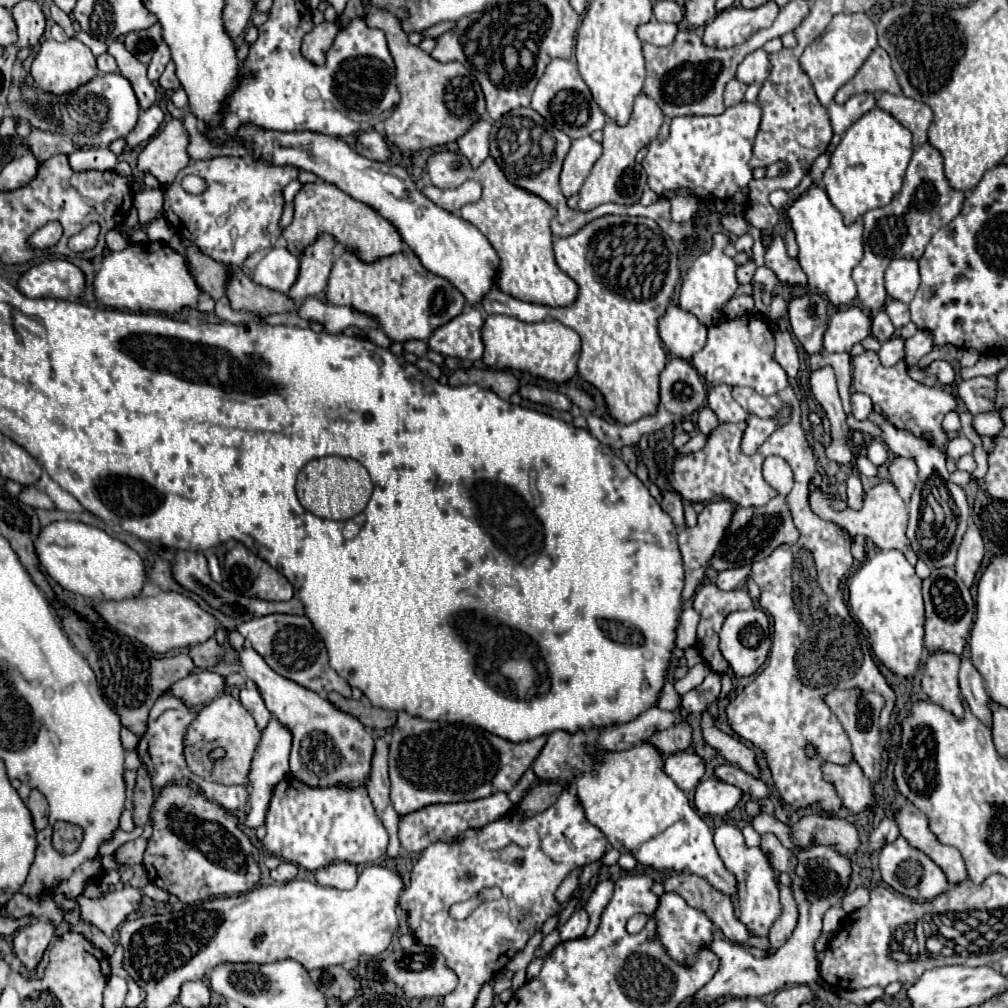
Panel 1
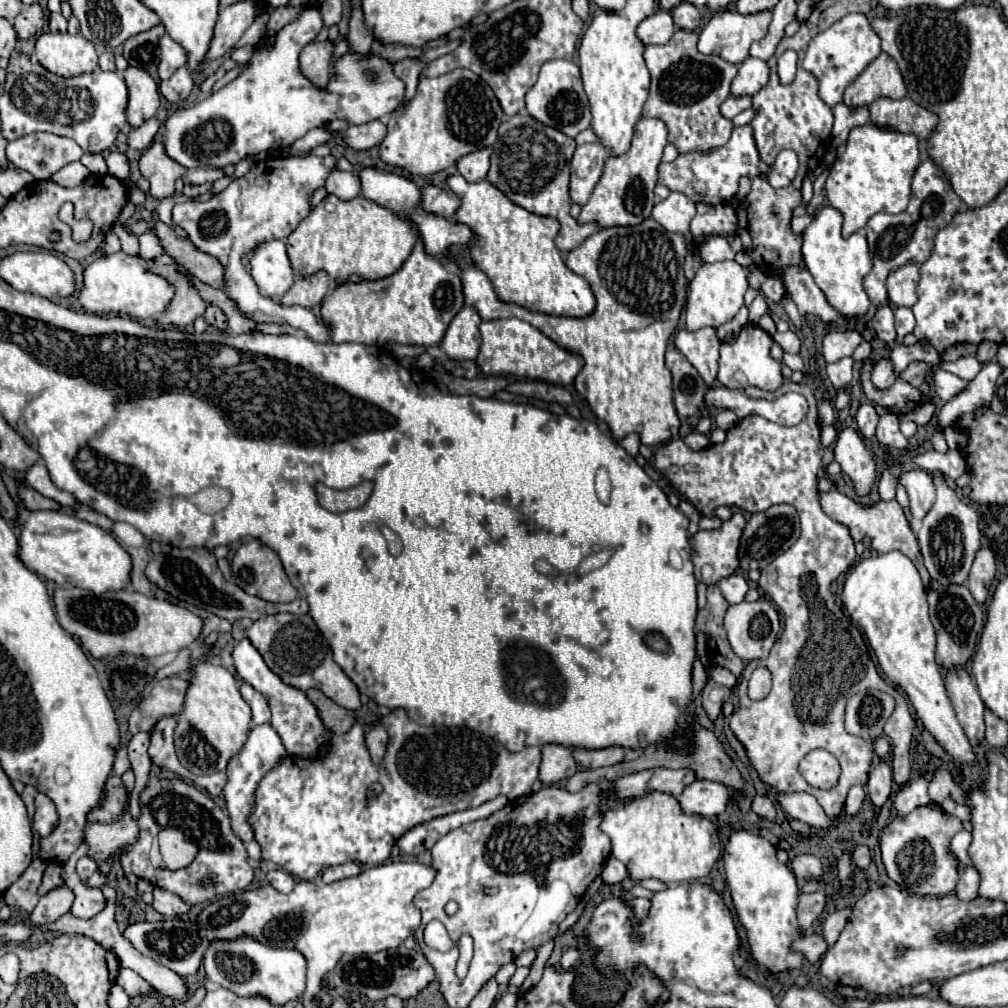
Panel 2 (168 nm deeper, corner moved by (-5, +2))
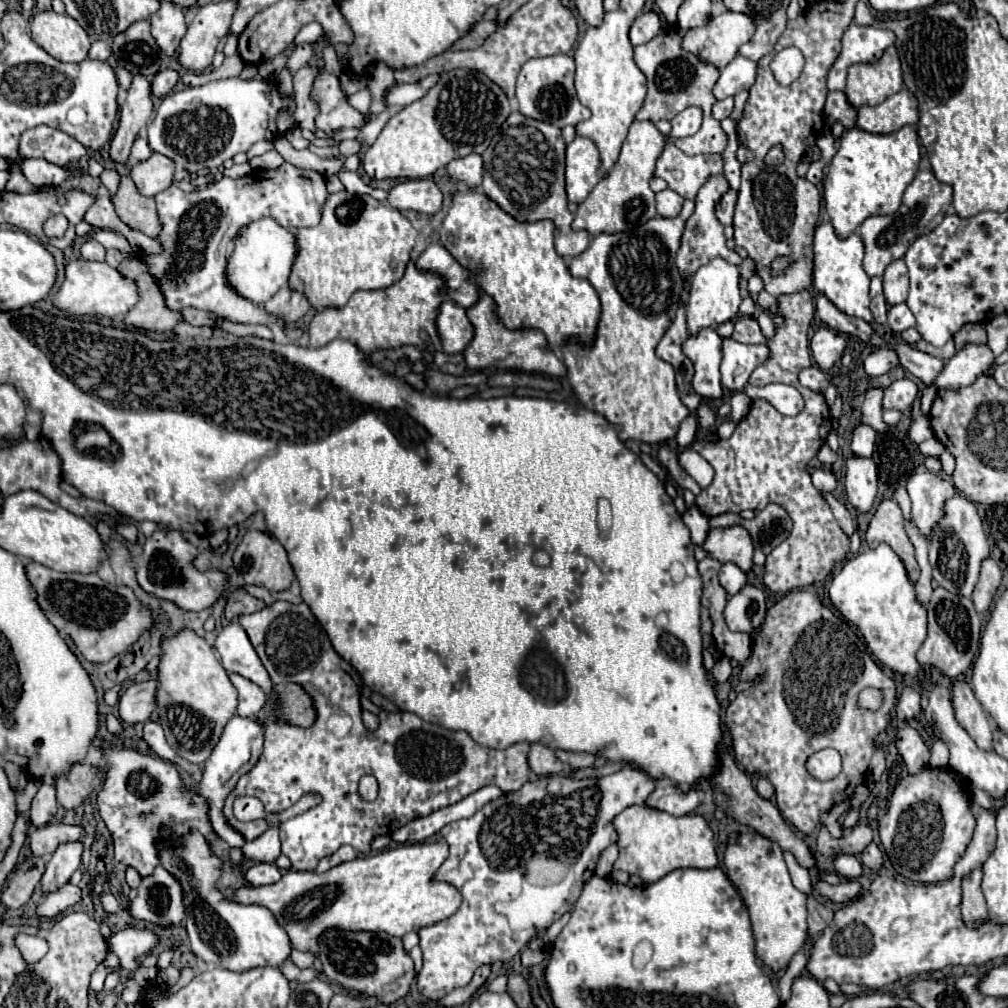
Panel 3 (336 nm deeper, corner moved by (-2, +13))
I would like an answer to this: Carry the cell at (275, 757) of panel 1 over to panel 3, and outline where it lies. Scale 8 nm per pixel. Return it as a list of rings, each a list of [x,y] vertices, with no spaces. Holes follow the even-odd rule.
[[[234,715],[228,721],[228,725],[224,727],[224,733],[222,733],[218,745],[214,747],[210,759],[202,767],[202,779],[200,779],[198,793],[204,795],[206,801],[210,803],[210,821],[212,821],[214,831],[230,847],[242,847],[246,843],[246,839],[238,831],[234,831],[234,827],[230,827],[230,823],[224,815],[224,801],[230,795],[230,791],[236,787],[238,779],[256,765],[256,761],[262,755],[262,747],[264,747],[264,723],[260,723],[256,717]]]

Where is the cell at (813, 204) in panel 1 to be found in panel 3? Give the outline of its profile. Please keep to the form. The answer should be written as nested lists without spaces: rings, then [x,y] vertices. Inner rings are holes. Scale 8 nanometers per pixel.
[[[824,221],[816,227],[816,233],[814,233],[814,289],[824,293],[846,315],[854,315],[870,323],[872,321],[872,315],[868,309],[870,277],[862,269],[862,259],[864,259],[864,243],[860,235],[852,233],[846,239],[840,239],[836,237],[830,221]]]

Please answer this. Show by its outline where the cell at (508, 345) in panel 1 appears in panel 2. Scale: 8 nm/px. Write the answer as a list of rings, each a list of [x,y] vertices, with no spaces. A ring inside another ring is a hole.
[[[519,318],[487,320],[481,322],[481,350],[477,356],[477,366],[487,376],[519,376],[531,380],[547,380],[551,384],[569,386],[583,366],[581,356],[571,354],[547,338],[541,330]]]

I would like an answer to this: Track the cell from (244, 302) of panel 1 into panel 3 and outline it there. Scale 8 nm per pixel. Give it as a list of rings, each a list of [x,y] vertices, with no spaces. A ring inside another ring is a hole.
[[[122,175],[118,193],[112,195],[112,201],[114,201],[118,217],[126,225],[140,229],[148,237],[160,235],[162,223],[156,211],[156,201],[152,197],[140,195],[130,175]]]

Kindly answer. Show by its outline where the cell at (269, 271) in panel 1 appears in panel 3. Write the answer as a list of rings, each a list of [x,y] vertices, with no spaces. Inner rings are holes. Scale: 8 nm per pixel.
[[[264,217],[250,223],[238,237],[236,249],[228,259],[228,281],[238,293],[258,305],[264,305],[282,285],[288,283],[290,267],[294,263],[294,235],[280,227],[274,219]]]

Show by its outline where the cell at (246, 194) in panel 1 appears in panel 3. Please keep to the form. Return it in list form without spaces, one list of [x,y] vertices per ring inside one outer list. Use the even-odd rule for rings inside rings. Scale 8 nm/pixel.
[[[282,163],[280,167],[270,169],[270,171],[258,171],[258,181],[256,181],[256,173],[252,173],[252,175],[244,175],[244,177],[236,177],[236,179],[222,177],[218,183],[214,183],[212,187],[206,187],[204,191],[184,193],[172,185],[166,191],[158,193],[154,197],[156,205],[158,205],[160,223],[162,223],[162,235],[158,237],[158,241],[164,245],[164,251],[160,255],[146,257],[146,261],[150,263],[150,271],[162,287],[166,305],[170,309],[184,309],[184,307],[204,309],[204,311],[216,313],[224,319],[230,319],[234,323],[280,325],[290,341],[298,341],[304,335],[300,329],[296,329],[294,325],[286,323],[284,319],[268,313],[262,305],[252,303],[250,299],[242,297],[238,291],[234,291],[228,285],[228,279],[226,279],[226,265],[228,265],[226,243],[230,239],[234,239],[242,227],[248,227],[252,221],[262,219],[262,217],[272,217],[278,225],[282,225],[290,231],[296,231],[298,227],[304,227],[304,225],[316,225],[320,221],[320,207],[326,201],[326,197],[328,197],[328,191],[324,185],[324,175],[314,171],[314,169],[294,167],[292,163]]]

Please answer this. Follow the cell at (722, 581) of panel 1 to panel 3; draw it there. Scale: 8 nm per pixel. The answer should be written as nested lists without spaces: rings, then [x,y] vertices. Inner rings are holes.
[[[724,563],[720,567],[720,585],[726,589],[728,595],[736,595],[746,583],[748,583],[748,575],[734,563]]]

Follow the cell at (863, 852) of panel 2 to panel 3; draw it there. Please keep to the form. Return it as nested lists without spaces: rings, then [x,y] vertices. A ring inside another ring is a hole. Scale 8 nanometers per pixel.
[[[870,843],[870,845],[866,847],[866,851],[860,855],[860,861],[862,861],[862,865],[866,865],[868,869],[876,871],[876,869],[882,865],[882,853],[880,853],[878,845],[876,845],[876,843]]]

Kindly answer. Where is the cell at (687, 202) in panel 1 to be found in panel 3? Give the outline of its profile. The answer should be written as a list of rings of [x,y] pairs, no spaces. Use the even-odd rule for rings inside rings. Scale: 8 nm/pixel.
[[[664,189],[656,193],[656,211],[660,217],[676,217],[682,209],[682,203],[684,199],[672,189]]]

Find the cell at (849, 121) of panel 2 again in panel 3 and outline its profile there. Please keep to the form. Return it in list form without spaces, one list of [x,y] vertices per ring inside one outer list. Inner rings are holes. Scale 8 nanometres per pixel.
[[[832,91],[826,99],[826,119],[830,125],[838,121],[844,125],[844,129],[852,129],[858,119],[858,109],[848,103],[842,91]]]

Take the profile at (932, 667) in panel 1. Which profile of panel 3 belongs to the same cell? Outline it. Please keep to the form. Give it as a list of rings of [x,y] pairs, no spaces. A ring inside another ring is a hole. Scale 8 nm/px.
[[[964,679],[952,681],[952,703],[958,723],[980,749],[992,749],[992,721]]]

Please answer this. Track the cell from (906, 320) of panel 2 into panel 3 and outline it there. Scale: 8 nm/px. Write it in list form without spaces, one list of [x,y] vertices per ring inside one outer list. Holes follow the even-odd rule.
[[[898,303],[898,305],[892,305],[888,309],[888,325],[890,325],[892,331],[900,333],[900,331],[904,331],[908,327],[914,327],[916,319],[914,319],[914,315],[908,309],[906,303]]]

